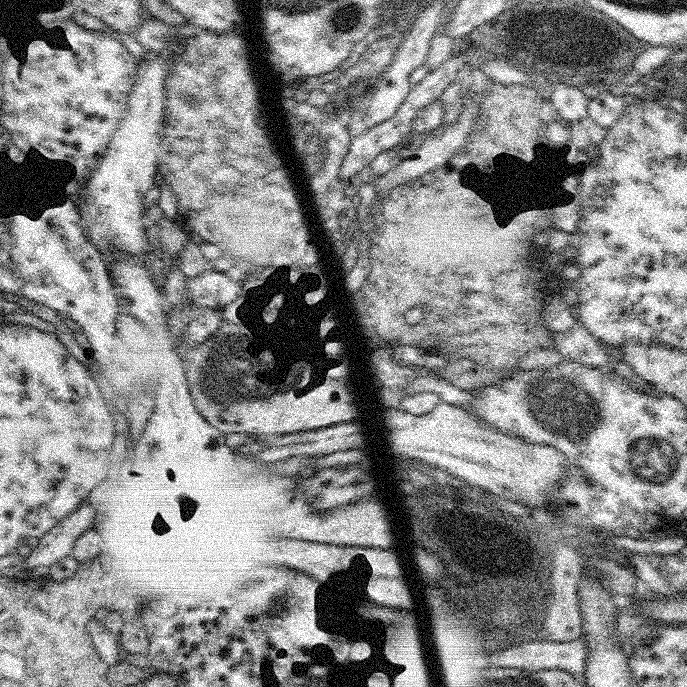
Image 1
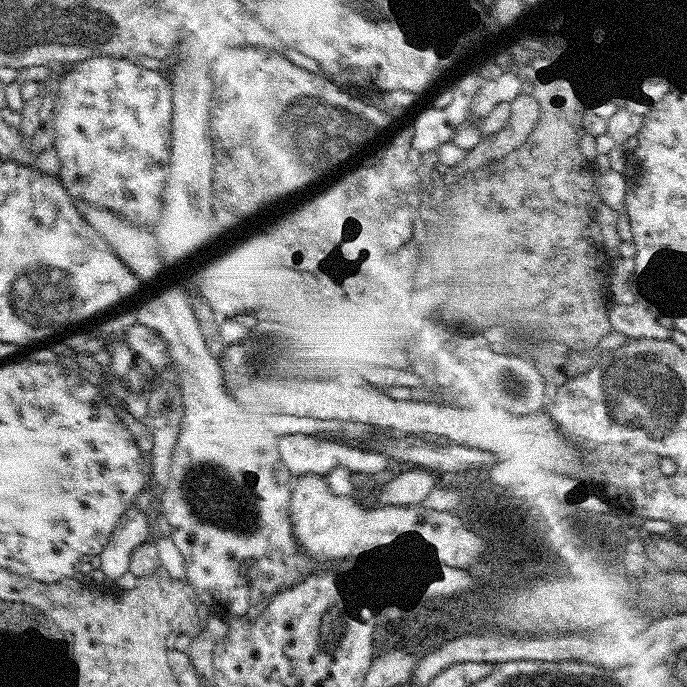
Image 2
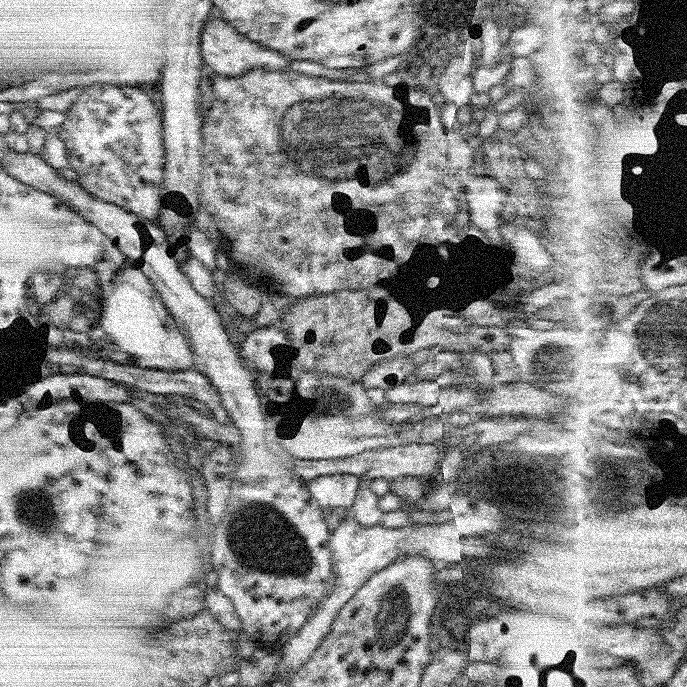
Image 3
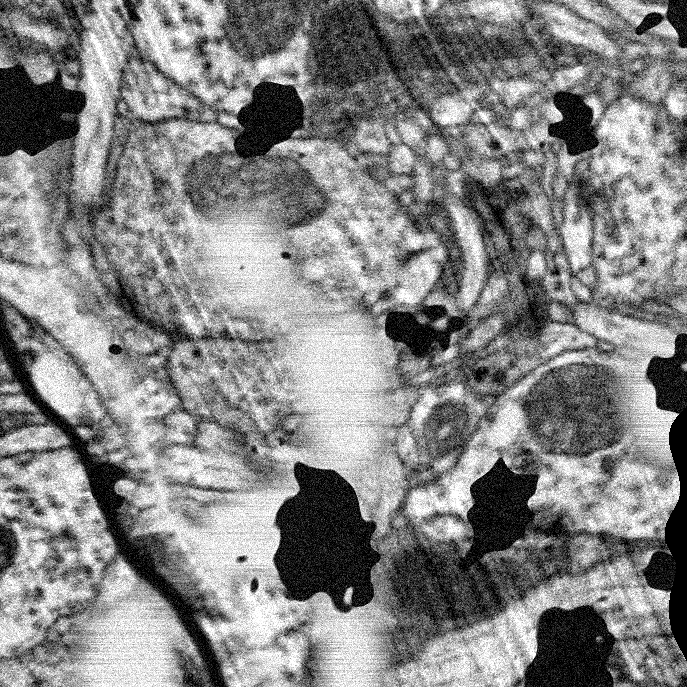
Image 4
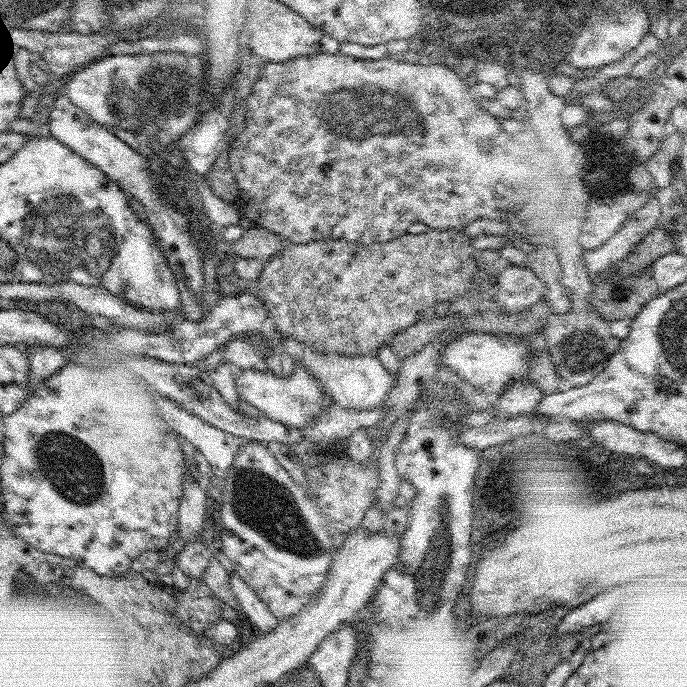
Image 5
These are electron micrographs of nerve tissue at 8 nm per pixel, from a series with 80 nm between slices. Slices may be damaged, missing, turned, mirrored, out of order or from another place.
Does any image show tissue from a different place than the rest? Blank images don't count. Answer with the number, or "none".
none

